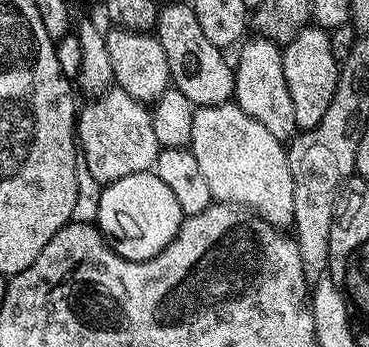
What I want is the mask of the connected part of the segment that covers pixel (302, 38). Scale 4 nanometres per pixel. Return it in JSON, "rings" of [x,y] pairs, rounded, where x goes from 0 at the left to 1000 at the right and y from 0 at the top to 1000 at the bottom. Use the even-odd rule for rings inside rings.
{"rings":[[[832,75],[764,138],[770,236],[780,242],[780,274],[802,329],[810,375],[851,369],[878,340],[889,305],[900,305],[900,271],[911,271],[921,179],[897,150],[894,98],[881,81]]]}

